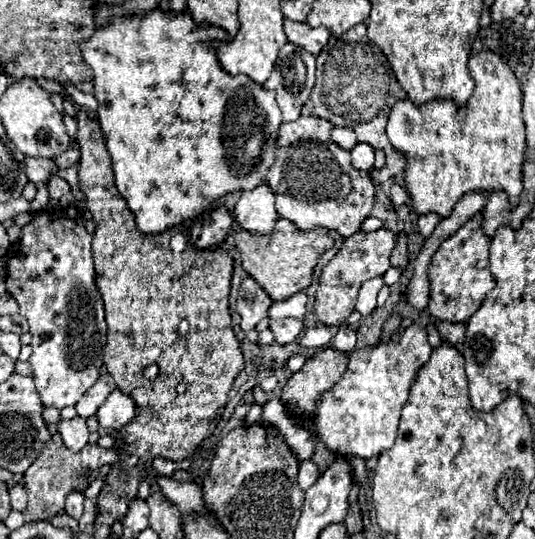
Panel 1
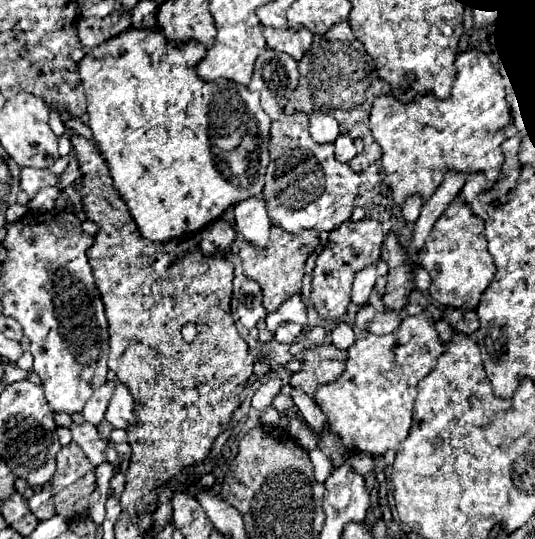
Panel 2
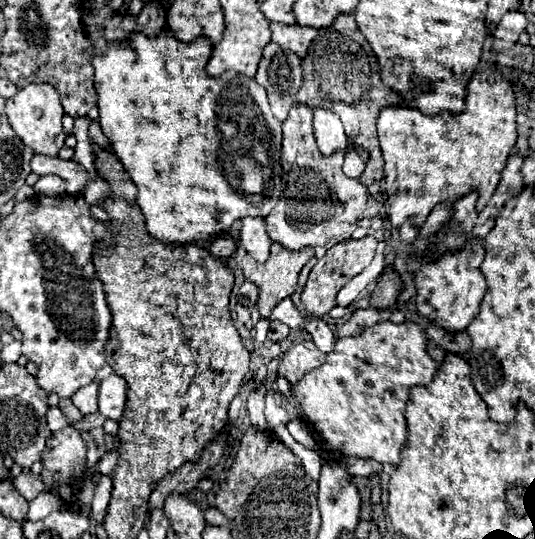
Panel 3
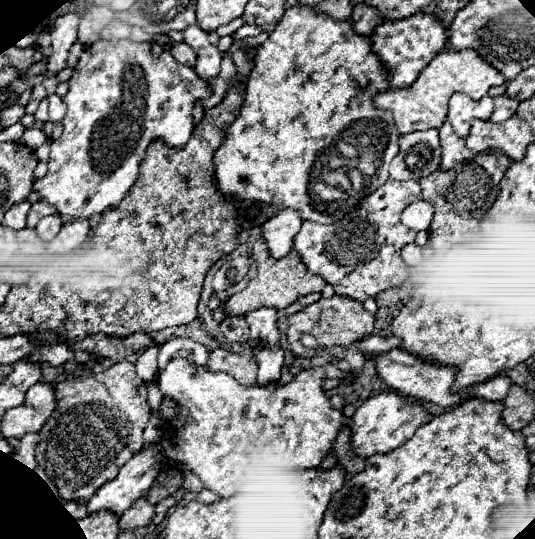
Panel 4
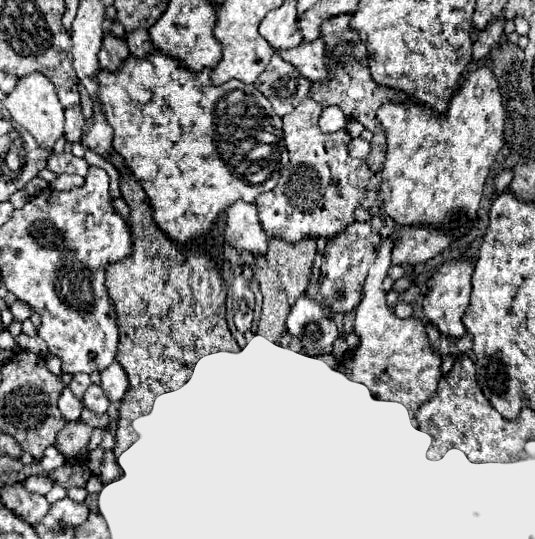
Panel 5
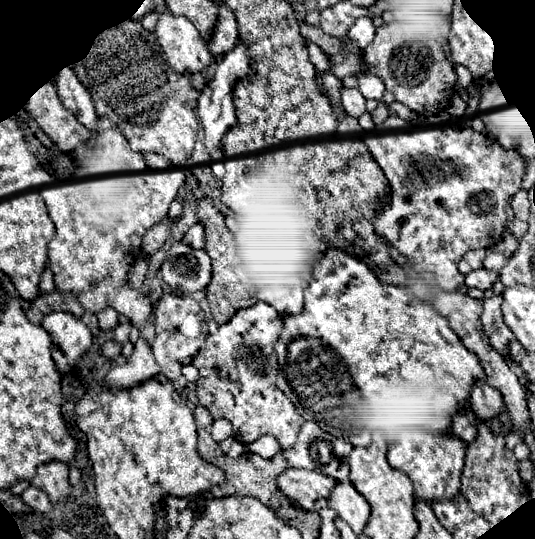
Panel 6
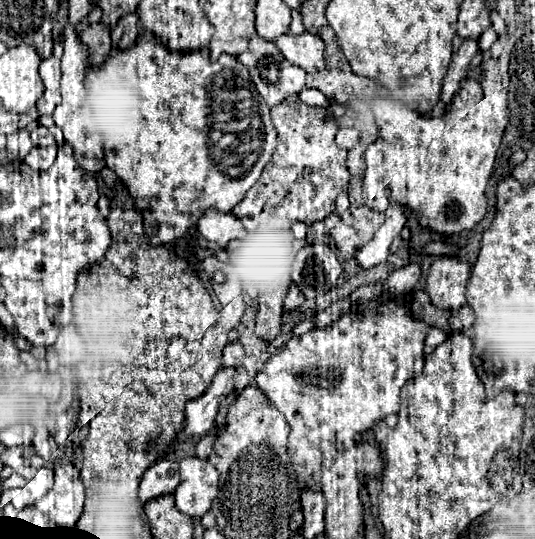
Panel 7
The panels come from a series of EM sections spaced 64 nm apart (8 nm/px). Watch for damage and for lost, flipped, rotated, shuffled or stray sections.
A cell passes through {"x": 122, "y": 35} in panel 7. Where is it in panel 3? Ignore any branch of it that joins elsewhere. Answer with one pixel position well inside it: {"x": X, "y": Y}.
{"x": 153, "y": 19}

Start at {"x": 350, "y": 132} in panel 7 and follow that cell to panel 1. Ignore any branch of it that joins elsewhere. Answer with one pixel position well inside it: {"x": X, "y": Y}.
{"x": 363, "y": 155}

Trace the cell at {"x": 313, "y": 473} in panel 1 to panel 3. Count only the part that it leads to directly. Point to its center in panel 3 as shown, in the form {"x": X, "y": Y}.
{"x": 312, "y": 463}

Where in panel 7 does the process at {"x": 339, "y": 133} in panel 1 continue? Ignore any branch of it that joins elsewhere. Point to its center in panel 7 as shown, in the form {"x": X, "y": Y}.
{"x": 312, "y": 97}

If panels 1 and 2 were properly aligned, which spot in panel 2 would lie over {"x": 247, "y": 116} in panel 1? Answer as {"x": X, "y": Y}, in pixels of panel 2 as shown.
{"x": 232, "y": 122}

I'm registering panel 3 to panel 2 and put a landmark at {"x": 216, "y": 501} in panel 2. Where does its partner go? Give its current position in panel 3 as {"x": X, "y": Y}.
{"x": 212, "y": 504}

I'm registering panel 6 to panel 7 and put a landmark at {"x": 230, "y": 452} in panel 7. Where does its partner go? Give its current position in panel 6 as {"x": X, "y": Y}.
{"x": 171, "y": 96}

